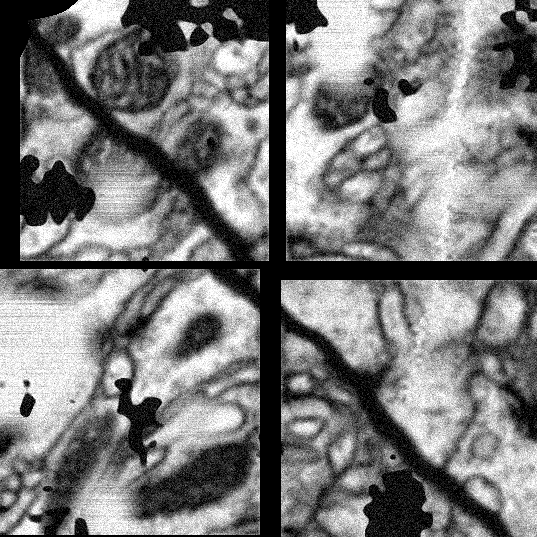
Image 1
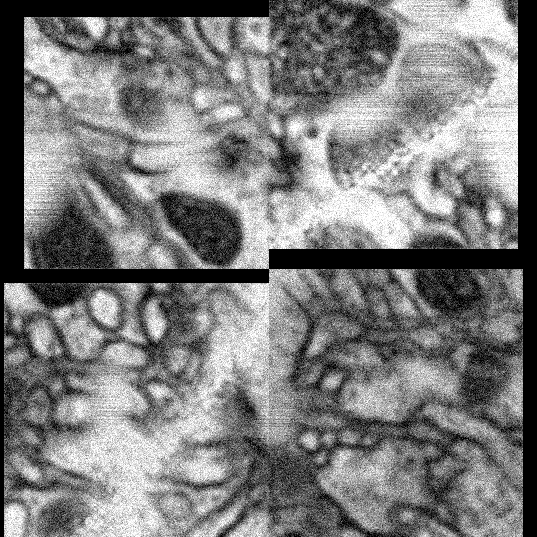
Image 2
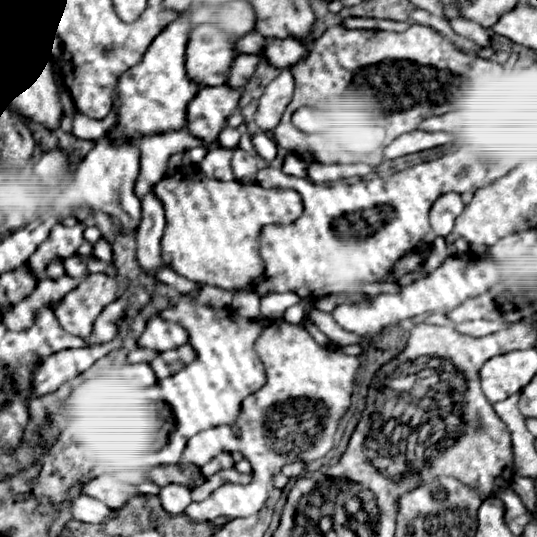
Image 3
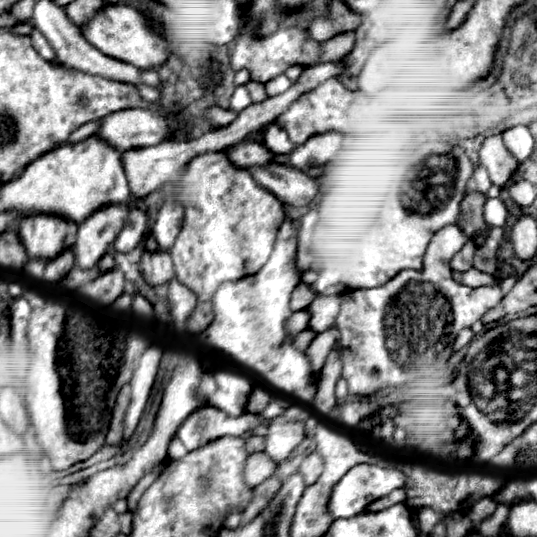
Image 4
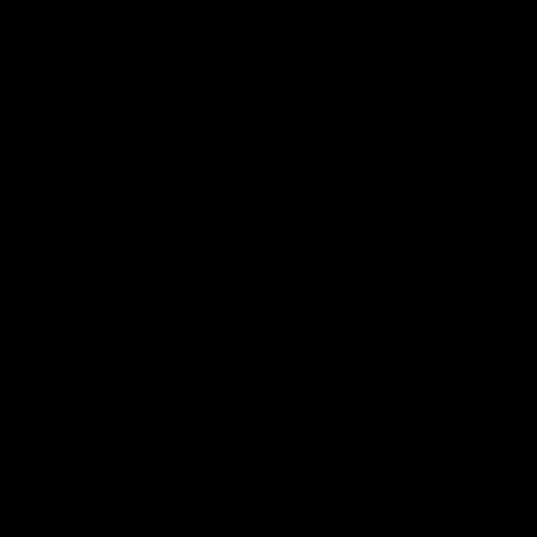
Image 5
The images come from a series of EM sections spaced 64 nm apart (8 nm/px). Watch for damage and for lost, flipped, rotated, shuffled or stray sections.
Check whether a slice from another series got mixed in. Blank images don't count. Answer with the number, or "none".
none

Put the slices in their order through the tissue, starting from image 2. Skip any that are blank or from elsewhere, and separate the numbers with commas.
2, 4, 3, 1

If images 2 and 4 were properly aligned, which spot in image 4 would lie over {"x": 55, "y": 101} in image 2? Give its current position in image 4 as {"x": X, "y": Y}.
{"x": 127, "y": 522}

